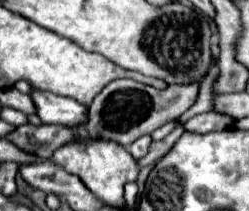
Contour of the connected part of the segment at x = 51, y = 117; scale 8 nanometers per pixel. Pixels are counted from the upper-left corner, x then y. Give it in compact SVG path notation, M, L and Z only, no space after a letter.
M31 91L31 97L37 105L37 115L47 125L61 125L61 127L81 127L89 121L87 107L77 103L75 99L53 95L47 91Z

